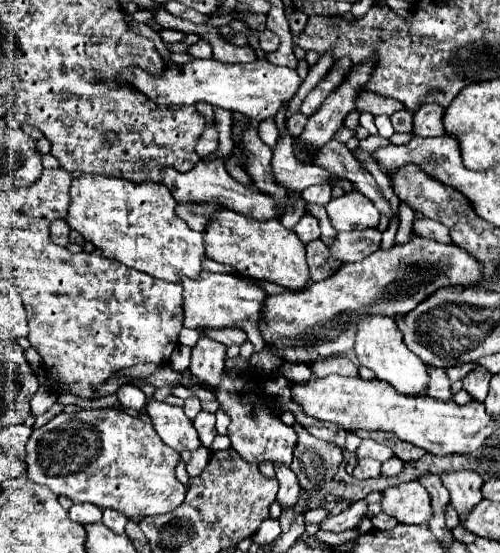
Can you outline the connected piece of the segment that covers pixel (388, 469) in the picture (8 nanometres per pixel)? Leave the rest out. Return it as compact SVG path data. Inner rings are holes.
M391 457L389 461L385 461L381 465L381 475L383 477L393 477L393 475L399 475L403 469L403 461L399 457Z

